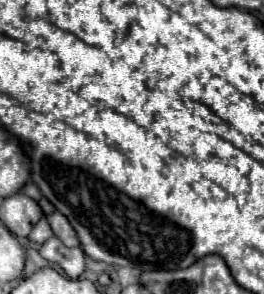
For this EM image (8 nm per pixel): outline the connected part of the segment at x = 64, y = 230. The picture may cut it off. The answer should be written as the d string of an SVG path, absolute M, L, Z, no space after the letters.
M54 212L52 216L48 216L48 220L50 220L50 226L52 226L54 234L56 234L66 246L80 246L78 236L74 234L74 228L70 226L68 218L66 218L62 212Z

